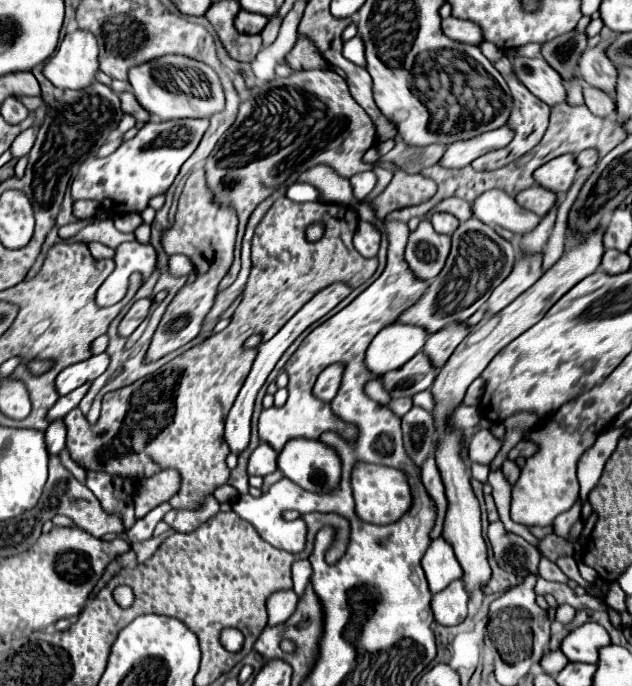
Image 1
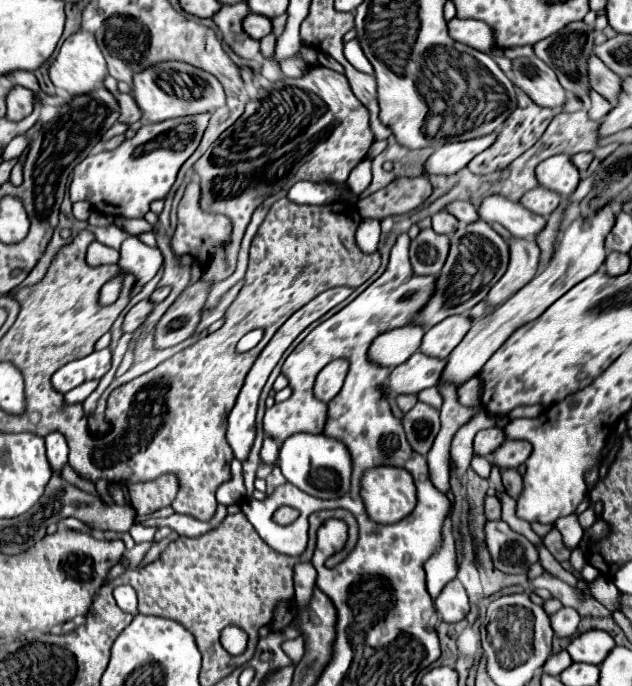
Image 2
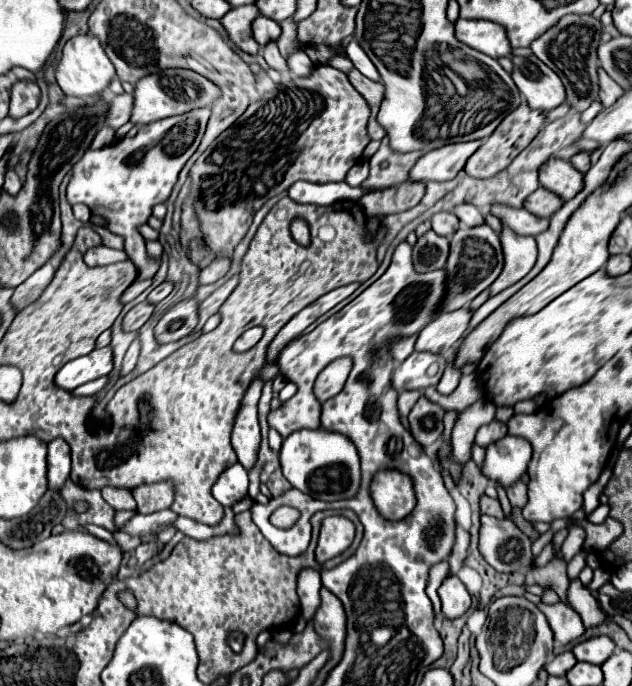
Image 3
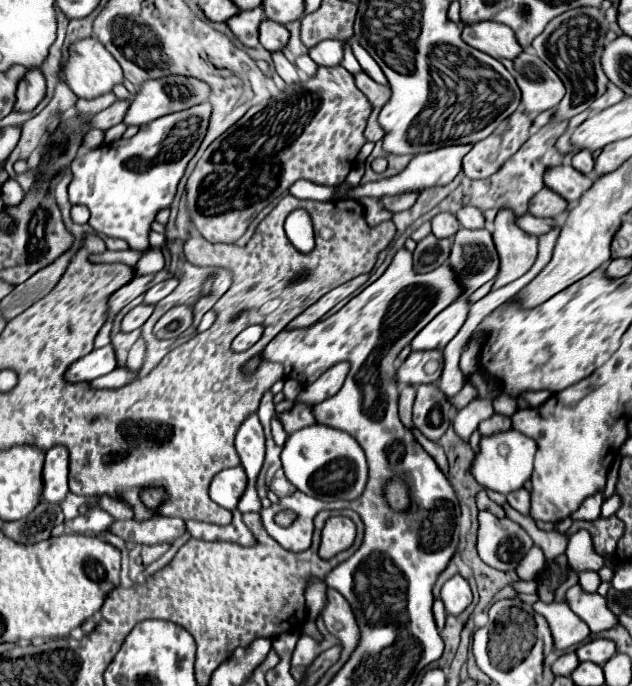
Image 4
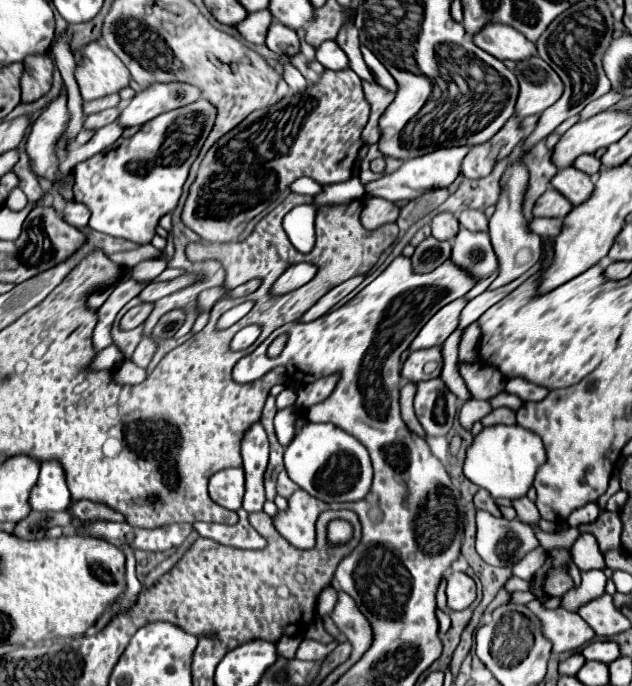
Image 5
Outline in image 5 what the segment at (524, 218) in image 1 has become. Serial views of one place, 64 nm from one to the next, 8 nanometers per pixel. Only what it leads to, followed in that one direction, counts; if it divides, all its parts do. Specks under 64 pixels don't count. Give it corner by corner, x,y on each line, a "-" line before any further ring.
532,218
528,222
530,232
538,234
538,236
558,236
560,228
562,228
562,220
560,218

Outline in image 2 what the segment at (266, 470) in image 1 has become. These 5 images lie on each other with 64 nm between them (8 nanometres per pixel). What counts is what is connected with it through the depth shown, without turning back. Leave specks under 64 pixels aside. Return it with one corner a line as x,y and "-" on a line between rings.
264,438
262,450
260,450
260,462
262,464
276,464
276,458
278,458
278,444
274,440

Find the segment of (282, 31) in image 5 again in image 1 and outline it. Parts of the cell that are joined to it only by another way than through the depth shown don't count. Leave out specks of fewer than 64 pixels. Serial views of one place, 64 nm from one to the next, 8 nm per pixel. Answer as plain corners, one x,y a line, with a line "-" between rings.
240,10
234,18
234,26
238,32
244,32
244,34
258,34
262,32
264,24
268,22
266,16
260,16
260,14
252,14
252,12
246,12
246,10

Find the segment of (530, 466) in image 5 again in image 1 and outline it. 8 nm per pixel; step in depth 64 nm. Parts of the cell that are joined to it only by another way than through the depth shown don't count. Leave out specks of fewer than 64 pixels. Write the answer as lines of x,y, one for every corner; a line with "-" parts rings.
522,440
510,454
508,454
508,458
512,458
512,460
516,460
518,456
524,456
524,458
528,458
528,456
532,456
534,452
538,450
538,446
536,444
532,444
530,440

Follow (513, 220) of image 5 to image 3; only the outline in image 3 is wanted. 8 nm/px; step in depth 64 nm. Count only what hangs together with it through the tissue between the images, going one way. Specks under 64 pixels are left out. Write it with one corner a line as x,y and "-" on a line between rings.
504,228
500,232
500,242
504,248
504,270
496,278
496,282
490,286
490,296
500,294
508,286
522,280
536,264
536,240
530,236
516,236
510,228

